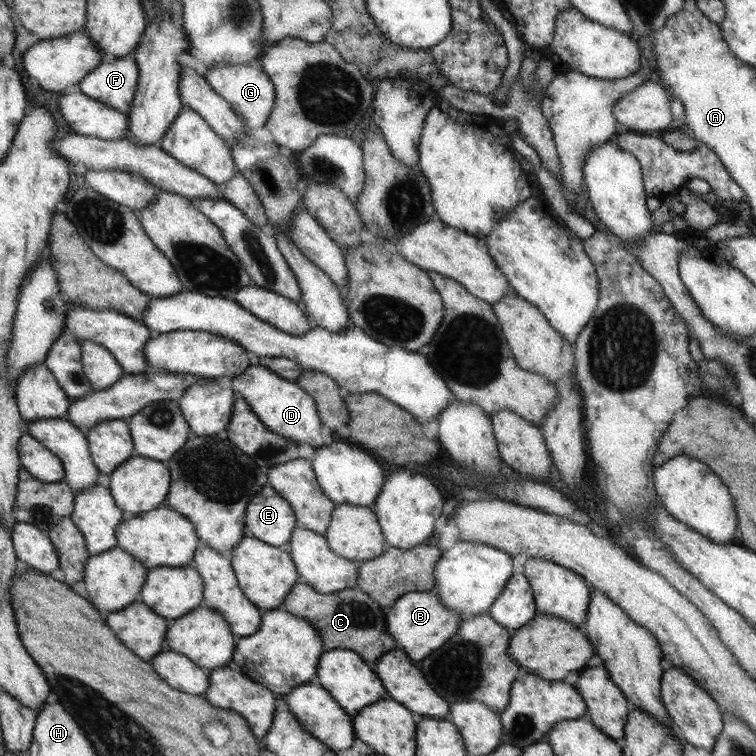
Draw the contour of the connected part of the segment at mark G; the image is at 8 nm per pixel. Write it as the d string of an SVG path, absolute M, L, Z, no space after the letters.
M230 62L211 68L205 77L211 86L231 103L232 110L238 111L239 117L246 122L249 130L264 128L270 120L272 109L275 108L277 96L274 83L261 65Z

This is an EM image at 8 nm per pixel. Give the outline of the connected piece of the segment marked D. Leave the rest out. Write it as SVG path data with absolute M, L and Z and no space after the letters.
M250 365L242 374L231 379L230 383L235 392L250 403L251 409L262 419L264 426L274 434L298 444L310 444L316 449L325 444L317 403L298 382L289 381L266 366Z

